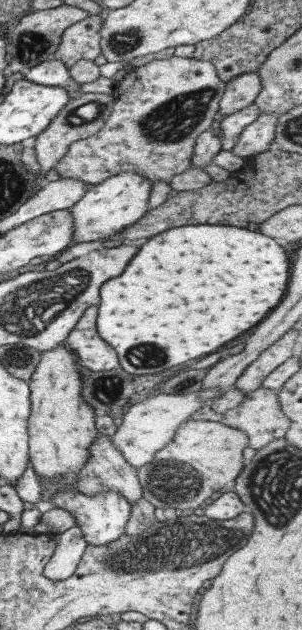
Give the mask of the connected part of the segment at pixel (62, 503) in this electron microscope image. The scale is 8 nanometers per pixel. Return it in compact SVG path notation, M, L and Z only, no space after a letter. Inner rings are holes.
M60 490L54 493L54 496L49 492L45 499L58 509L69 511L74 517L74 526L82 531L82 537L86 544L92 546L104 547L110 542L114 542L118 536L125 532L125 524L130 515L130 504L114 490L104 490L99 492L94 497L86 497L76 490Z

